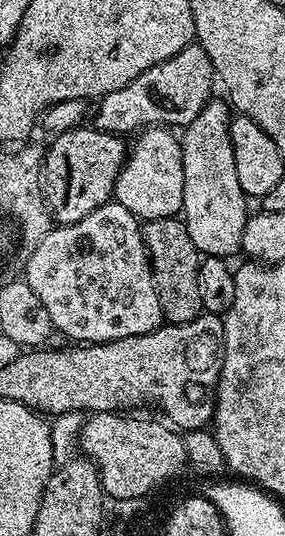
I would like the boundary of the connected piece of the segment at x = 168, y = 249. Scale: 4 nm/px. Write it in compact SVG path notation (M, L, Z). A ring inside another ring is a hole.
M177 217L153 220L146 222L143 232L164 320L171 325L193 321L204 310L198 281L202 260L195 243L187 233L184 222Z

